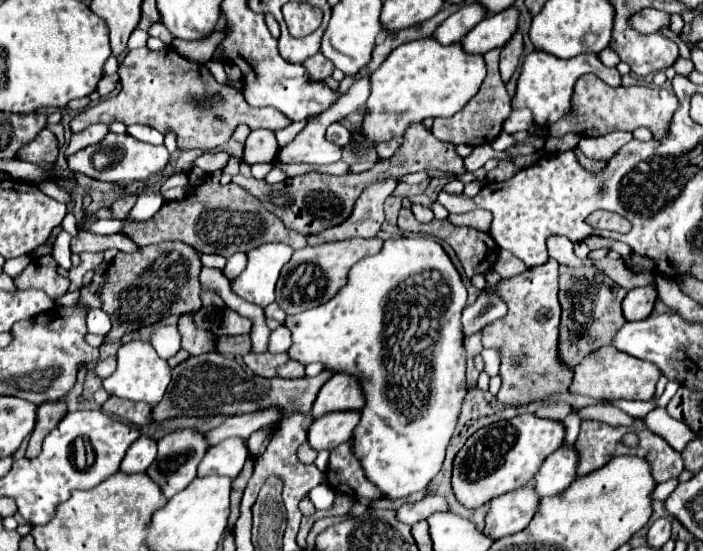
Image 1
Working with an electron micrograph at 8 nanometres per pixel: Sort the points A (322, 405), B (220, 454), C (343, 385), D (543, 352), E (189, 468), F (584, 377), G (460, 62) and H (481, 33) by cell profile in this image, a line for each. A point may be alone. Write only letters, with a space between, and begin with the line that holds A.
A C
B
D
E
F
G
H

